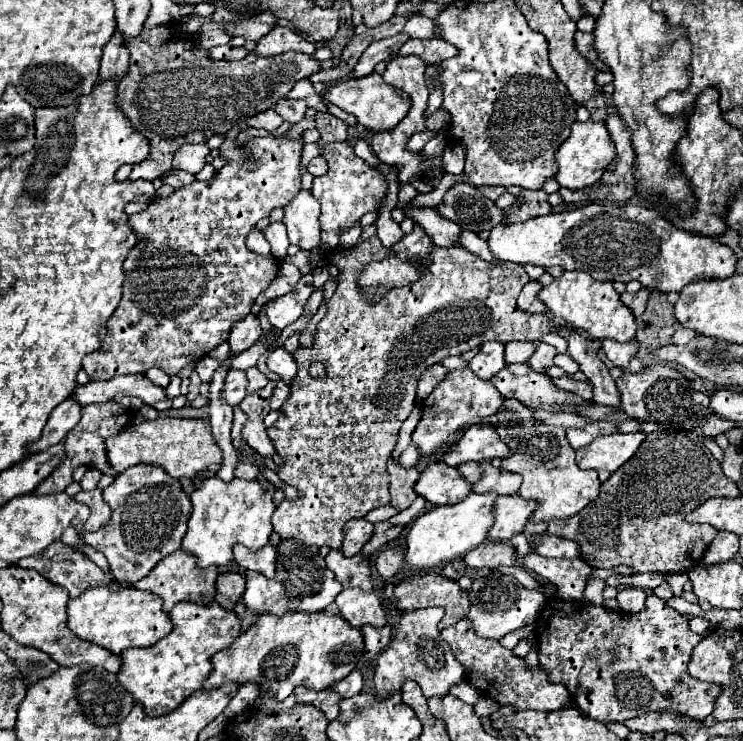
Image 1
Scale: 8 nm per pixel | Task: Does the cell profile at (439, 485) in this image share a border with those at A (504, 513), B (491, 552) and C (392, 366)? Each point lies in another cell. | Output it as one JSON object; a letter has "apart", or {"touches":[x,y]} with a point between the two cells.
{"A":"apart","B":"apart","C":"apart"}

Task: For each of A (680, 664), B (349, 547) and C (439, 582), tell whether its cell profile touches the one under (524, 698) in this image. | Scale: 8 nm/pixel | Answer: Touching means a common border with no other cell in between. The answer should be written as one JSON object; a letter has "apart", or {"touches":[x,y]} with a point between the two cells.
{"A":{"touches":[556,682]},"B":"apart","C":{"touches":[454,623]}}

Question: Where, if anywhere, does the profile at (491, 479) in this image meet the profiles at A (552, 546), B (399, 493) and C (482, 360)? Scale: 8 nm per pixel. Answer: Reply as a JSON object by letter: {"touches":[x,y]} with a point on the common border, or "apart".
{"A":"apart","B":"apart","C":"apart"}

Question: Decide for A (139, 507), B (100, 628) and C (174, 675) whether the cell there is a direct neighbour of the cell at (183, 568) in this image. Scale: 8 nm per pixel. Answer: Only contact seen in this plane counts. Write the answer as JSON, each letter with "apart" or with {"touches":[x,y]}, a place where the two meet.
{"A":{"touches":[155,565]},"B":{"touches":[155,595]},"C":{"touches":[191,602]}}

